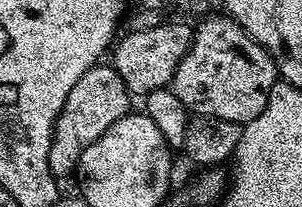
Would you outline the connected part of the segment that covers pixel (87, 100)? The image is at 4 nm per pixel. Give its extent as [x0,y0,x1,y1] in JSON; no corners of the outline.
[49,64,133,180]

